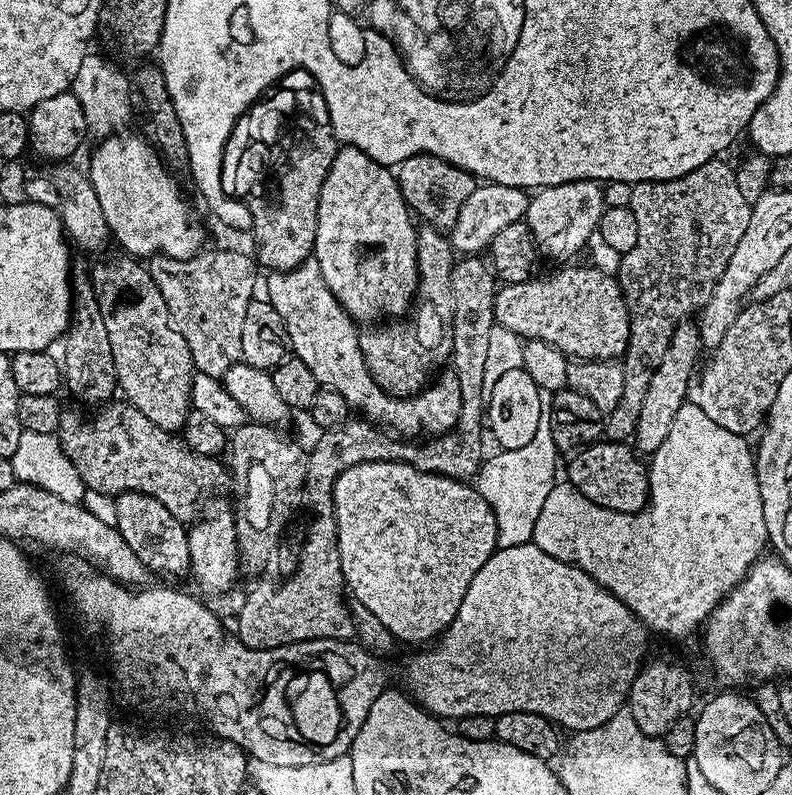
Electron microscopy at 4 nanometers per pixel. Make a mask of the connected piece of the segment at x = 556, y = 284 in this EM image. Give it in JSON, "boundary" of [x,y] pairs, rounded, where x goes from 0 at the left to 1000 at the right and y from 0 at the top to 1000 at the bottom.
{"boundary":[[[740,335],[740,337],[712,337],[698,347],[677,351],[668,350],[653,357],[636,357],[625,369],[622,395],[628,409],[648,416],[662,428],[694,430],[718,450],[775,453],[787,449],[795,425],[795,392],[793,381],[788,379],[788,366],[783,364],[783,353],[777,346],[761,343],[749,335]]]}

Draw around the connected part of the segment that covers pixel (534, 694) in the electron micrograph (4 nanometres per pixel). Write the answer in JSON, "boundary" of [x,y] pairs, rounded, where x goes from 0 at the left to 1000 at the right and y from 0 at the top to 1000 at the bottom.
{"boundary":[[[670,682],[643,689],[628,688],[626,693],[616,701],[616,706],[606,712],[604,722],[598,722],[593,737],[586,741],[583,762],[578,762],[576,776],[569,780],[564,790],[559,791],[558,799],[551,808],[556,810],[547,809],[527,819],[530,821],[516,833],[515,860],[520,864],[518,874],[537,896],[552,903],[559,903],[562,907],[567,906],[566,908],[574,908],[583,901],[625,903],[645,896],[663,896],[684,898],[684,903],[702,912],[703,917],[718,916],[718,922],[722,923],[750,918],[765,907],[773,906],[778,894],[789,889],[795,863],[819,824],[817,823],[818,800],[821,801],[821,795],[816,786],[787,757],[775,752],[775,747],[770,747],[759,735],[750,732],[750,727],[745,727],[745,722],[740,722],[730,712],[716,709],[705,702],[694,702],[689,692]]]}

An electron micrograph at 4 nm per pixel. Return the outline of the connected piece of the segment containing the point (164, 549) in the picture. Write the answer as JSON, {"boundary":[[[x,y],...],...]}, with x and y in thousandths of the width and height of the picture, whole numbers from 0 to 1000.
{"boundary":[[[155,619],[153,624],[145,625],[148,634],[148,659],[146,665],[153,669],[154,677],[159,679],[160,686],[169,697],[174,699],[174,706],[179,707],[188,721],[202,725],[227,725],[231,719],[239,718],[240,711],[240,687],[237,686],[237,664],[234,655],[220,652],[220,647],[215,647],[215,642],[210,642],[210,636],[205,636],[205,631],[199,631],[199,626],[189,626],[189,621],[179,621],[178,619]]]}

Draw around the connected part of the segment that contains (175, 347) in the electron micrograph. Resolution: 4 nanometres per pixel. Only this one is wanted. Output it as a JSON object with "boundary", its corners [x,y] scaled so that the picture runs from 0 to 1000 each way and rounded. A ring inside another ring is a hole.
{"boundary":[[[160,319],[153,323],[115,338],[124,385],[129,385],[139,420],[139,440],[144,440],[146,482],[154,498],[157,493],[155,502],[179,516],[194,536],[222,546],[242,513],[245,459],[240,435],[215,400],[210,375],[205,375],[192,343],[176,326]]]}

